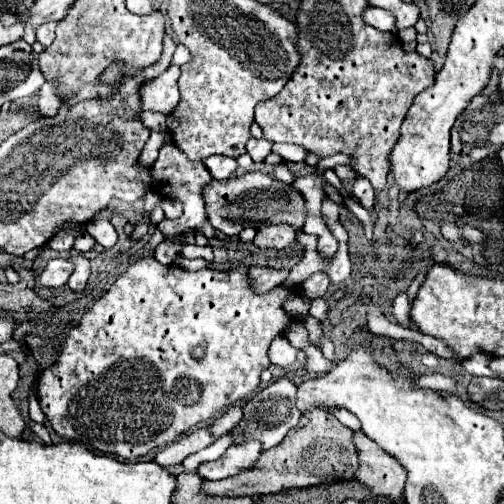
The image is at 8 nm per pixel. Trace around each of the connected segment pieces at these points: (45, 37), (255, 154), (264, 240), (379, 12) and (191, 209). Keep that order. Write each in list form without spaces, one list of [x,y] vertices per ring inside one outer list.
[[[47,22],[47,24],[41,24],[37,26],[37,42],[41,42],[43,46],[51,46],[53,38],[55,38],[55,28],[57,28],[57,22]]]
[[[251,138],[247,142],[247,154],[253,158],[253,162],[263,162],[269,154],[271,154],[271,148],[273,148],[273,142],[271,140],[257,140],[257,138]]]
[[[277,224],[269,228],[259,228],[255,236],[255,244],[259,248],[275,248],[285,250],[289,246],[295,246],[295,232],[287,224]]]
[[[367,6],[363,12],[363,20],[365,20],[365,24],[371,24],[383,32],[395,32],[395,18],[389,10]]]
[[[167,144],[161,148],[157,162],[151,166],[151,176],[153,176],[153,192],[157,192],[161,198],[173,198],[183,204],[183,216],[179,219],[164,218],[159,224],[158,229],[162,232],[165,239],[171,239],[177,234],[185,234],[189,231],[200,231],[208,239],[215,234],[215,229],[206,219],[205,203],[203,190],[205,186],[213,180],[211,172],[205,168],[203,162],[191,162],[179,148],[173,144]]]

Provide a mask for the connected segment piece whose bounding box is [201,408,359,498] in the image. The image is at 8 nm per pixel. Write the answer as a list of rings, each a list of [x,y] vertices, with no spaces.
[[[311,408],[301,416],[301,422],[285,440],[263,452],[253,468],[237,472],[231,478],[217,482],[205,480],[201,494],[205,496],[257,496],[257,494],[277,494],[287,488],[307,488],[317,484],[327,484],[333,480],[351,480],[357,470],[357,452],[351,440],[351,430],[343,426],[333,414],[325,408]]]

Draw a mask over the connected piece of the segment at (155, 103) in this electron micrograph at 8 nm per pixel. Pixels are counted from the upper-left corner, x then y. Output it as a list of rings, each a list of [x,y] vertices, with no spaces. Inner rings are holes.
[[[171,64],[161,76],[151,78],[139,88],[139,108],[155,112],[171,112],[177,106],[179,66]]]

